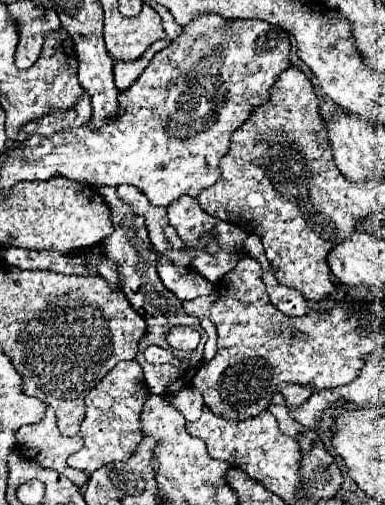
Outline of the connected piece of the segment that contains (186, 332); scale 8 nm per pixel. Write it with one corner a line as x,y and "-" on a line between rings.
175,327
167,335
169,345
173,345
175,349
179,349
179,347
191,347
191,349
195,349
199,345
199,339
201,339
199,331
191,329
191,327

